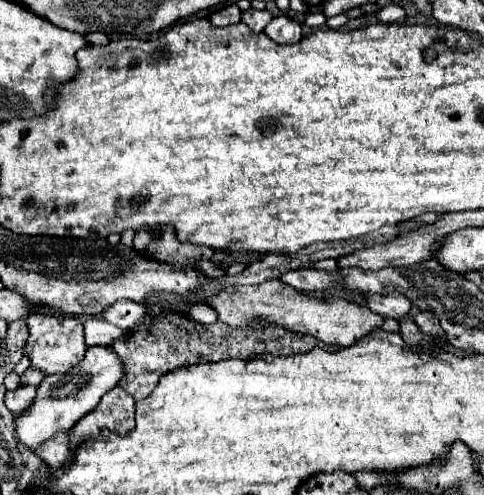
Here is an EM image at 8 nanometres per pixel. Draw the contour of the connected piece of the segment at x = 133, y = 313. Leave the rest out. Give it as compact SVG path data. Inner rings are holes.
M120 300L116 302L112 308L106 308L102 318L122 330L128 330L132 326L136 326L138 322L144 320L148 308L144 306L138 306L136 302L130 302L130 300Z

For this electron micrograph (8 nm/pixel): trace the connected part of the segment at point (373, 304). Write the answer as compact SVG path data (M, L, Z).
M390 292L386 296L364 294L364 300L366 300L366 306L374 314L380 314L380 316L386 316L386 318L394 318L394 320L404 318L410 312L410 308L412 308L412 302L404 294L398 294L398 292Z

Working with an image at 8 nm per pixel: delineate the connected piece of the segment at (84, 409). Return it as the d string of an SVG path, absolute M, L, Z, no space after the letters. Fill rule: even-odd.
M110 346L88 348L86 358L76 368L72 368L66 374L46 376L42 384L38 386L36 398L28 406L28 410L22 412L20 416L14 416L14 434L18 442L28 450L36 450L40 442L50 440L54 434L60 434L60 432L70 434L70 430L74 428L74 422L78 422L78 418L94 410L100 398L108 390L112 390L120 378L122 378L122 362L116 358Z

